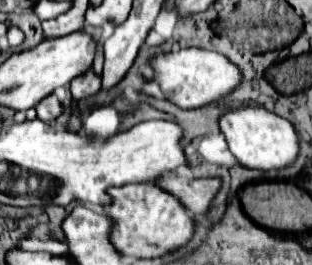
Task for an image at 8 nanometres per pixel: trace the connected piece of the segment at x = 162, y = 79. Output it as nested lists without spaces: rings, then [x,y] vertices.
[[[181,48],[173,52],[159,52],[149,58],[153,70],[153,80],[163,92],[171,92],[171,102],[179,108],[199,108],[213,100],[229,94],[239,82],[241,74],[235,64],[231,64],[223,54],[201,50],[201,48]]]

